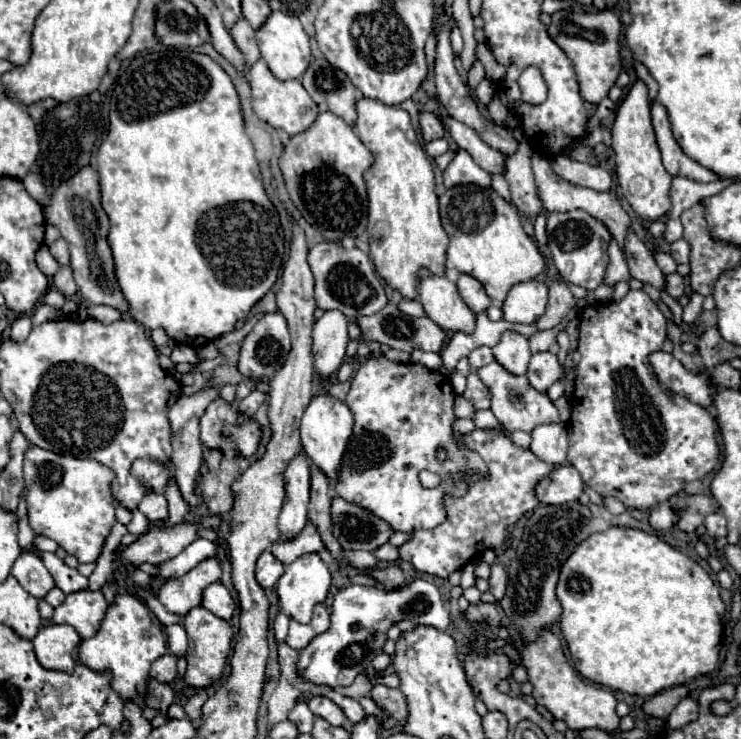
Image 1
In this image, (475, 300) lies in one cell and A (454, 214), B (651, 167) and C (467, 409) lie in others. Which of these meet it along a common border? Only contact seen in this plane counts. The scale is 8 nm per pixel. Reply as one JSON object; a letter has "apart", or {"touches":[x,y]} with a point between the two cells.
{"A":{"touches":[478,281]},"B":"apart","C":"apart"}

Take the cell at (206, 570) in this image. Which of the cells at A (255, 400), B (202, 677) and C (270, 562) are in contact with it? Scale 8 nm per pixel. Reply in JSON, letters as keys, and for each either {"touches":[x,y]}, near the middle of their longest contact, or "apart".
{"A":"apart","B":{"touches":[191,609]},"C":"apart"}

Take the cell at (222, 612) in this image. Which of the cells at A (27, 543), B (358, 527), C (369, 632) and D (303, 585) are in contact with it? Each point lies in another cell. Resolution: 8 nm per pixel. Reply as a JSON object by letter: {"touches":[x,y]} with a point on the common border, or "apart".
{"A":"apart","B":"apart","C":"apart","D":"apart"}

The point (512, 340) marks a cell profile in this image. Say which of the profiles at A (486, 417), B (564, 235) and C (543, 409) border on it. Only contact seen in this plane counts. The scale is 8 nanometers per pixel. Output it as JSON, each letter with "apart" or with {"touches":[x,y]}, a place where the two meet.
{"A":"apart","B":"apart","C":{"touches":[506,369]}}

